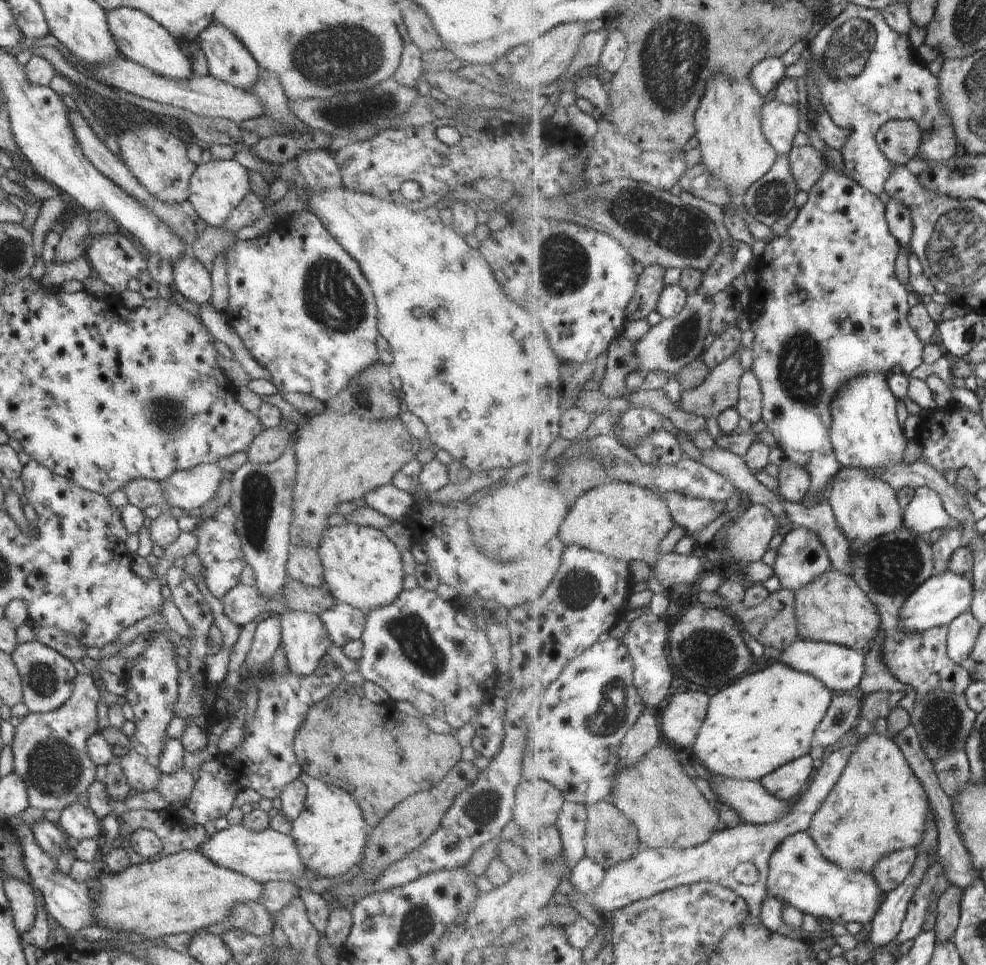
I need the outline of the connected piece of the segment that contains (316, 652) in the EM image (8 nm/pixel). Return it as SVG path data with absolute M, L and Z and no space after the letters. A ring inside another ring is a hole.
M284 611L281 622L281 644L289 670L308 676L316 672L333 643L317 614L306 611Z

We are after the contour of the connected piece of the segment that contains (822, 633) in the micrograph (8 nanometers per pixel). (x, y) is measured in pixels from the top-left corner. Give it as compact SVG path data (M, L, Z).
M832 568L807 587L797 590L796 594L799 636L802 639L838 643L862 653L880 632L883 618L879 606L853 574Z

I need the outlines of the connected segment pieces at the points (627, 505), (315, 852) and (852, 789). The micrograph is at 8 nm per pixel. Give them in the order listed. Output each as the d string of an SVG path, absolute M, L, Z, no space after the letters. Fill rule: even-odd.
M607 481L572 504L558 536L568 546L577 544L626 562L643 560L655 564L661 557L662 540L676 526L667 500L654 489L624 481Z
M302 772L299 778L307 788L307 797L304 803L305 810L295 821L291 821L291 834L297 846L300 860L314 878L336 878L352 870L354 866L360 866L364 854L367 836L371 826L365 821L362 809L356 804L352 795L344 789L312 778Z
M868 734L859 739L848 768L815 816L809 833L823 850L824 856L840 868L874 874L876 866L887 854L918 848L923 841L930 813L929 794L899 743L888 734Z

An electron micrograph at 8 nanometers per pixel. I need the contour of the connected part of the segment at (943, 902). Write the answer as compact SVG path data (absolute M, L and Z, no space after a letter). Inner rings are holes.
M952 885L939 898L938 918L935 931L938 942L952 941L956 930L960 926L960 914L962 914L962 900L964 900L964 890L960 885Z

